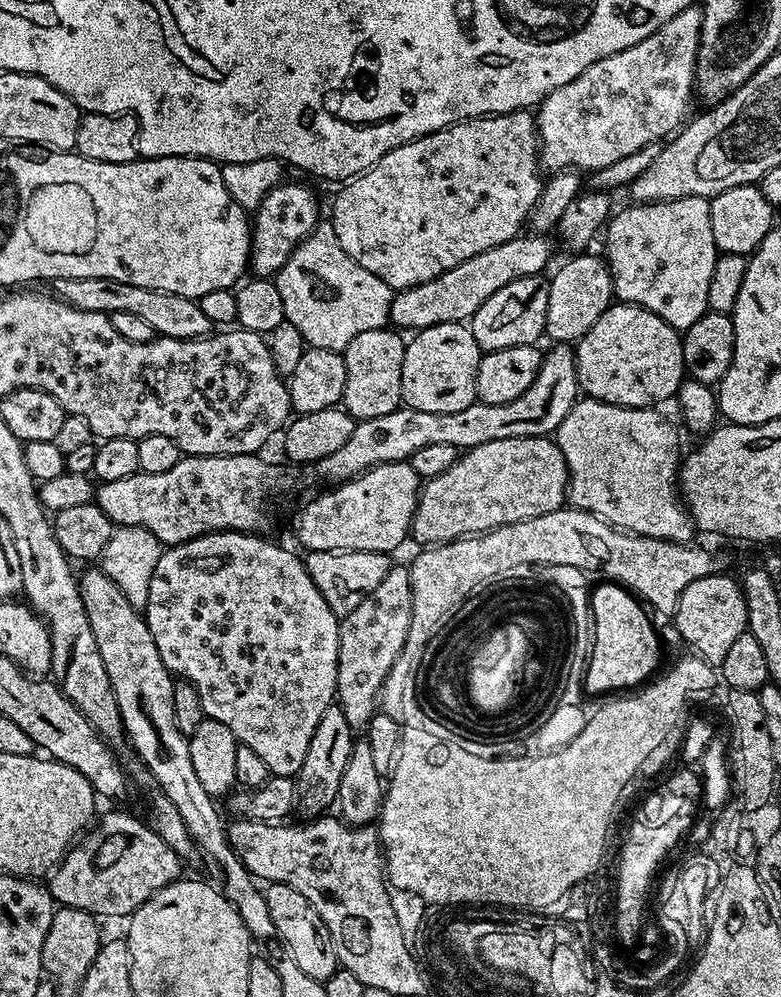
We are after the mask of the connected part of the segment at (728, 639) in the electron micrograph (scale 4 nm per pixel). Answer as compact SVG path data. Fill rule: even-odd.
M717 574L698 578L698 582L690 582L690 586L682 590L682 598L678 598L674 613L676 628L681 638L692 647L689 649L713 666L723 665L730 646L734 646L734 641L748 627L746 598L741 581L728 575Z

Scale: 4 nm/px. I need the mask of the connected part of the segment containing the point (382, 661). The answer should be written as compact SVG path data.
M389 567L386 578L350 610L350 614L339 617L338 630L338 682L336 683L335 703L346 714L346 722L350 722L353 730L367 729L372 716L378 712L378 697L380 688L384 685L386 674L390 674L390 666L402 654L406 646L406 634L410 634L410 618L412 617L412 587L408 568Z

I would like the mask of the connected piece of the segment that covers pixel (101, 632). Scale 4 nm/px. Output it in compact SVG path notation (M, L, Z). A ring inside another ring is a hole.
M99 567L89 568L92 568L89 572L81 571L78 576L82 606L86 606L86 618L90 618L90 630L94 630L94 642L98 642L98 654L102 654L102 666L106 666L106 674L110 678L114 698L118 702L118 710L131 751L135 752L140 757L140 761L150 770L155 785L158 788L160 786L159 791L170 802L174 802L178 814L182 814L182 820L186 822L186 828L192 840L195 841L199 853L202 856L204 854L208 859L209 870L216 872L224 897L238 910L249 937L256 942L259 942L263 936L275 937L274 918L270 918L270 906L266 906L261 885L242 863L239 854L233 850L232 844L228 841L226 820L220 817L220 812L216 809L217 801L210 794L206 794L206 789L202 787L198 773L194 770L194 762L190 762L188 737L182 734L182 730L178 730L178 722L174 722L174 690L172 689L174 676L162 662L158 654L158 646L154 646L154 638L150 634L148 623L144 621L141 609L133 606L126 598L126 594L122 594L122 590L118 590L116 583Z

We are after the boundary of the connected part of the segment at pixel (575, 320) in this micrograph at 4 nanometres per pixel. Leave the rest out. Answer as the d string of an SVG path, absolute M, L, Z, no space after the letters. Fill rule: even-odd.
M576 254L557 270L548 280L548 297L546 298L546 326L544 336L557 344L571 345L581 340L602 318L606 309L614 303L612 295L612 275L608 273L608 265L599 255Z

